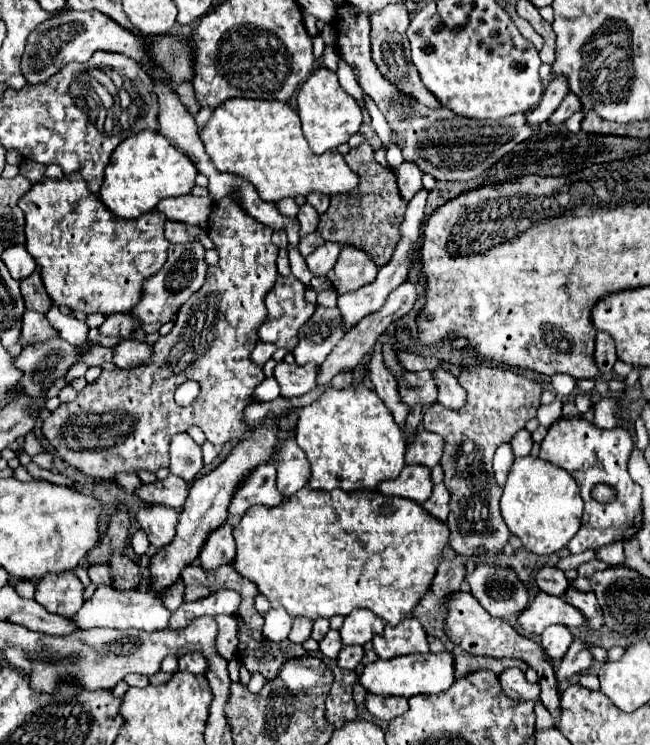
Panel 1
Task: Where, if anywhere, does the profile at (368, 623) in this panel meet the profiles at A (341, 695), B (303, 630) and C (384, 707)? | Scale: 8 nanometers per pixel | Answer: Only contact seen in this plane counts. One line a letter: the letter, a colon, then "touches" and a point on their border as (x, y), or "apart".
A: apart
B: apart
C: apart

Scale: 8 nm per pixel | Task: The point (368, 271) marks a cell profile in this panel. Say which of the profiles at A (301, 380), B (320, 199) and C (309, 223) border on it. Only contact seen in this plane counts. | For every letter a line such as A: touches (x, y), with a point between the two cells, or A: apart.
A: apart
B: apart
C: apart

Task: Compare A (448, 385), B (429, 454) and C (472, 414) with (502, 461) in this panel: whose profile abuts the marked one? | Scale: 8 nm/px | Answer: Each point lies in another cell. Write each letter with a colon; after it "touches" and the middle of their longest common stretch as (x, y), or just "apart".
A: apart
B: apart
C: touches (492, 466)

